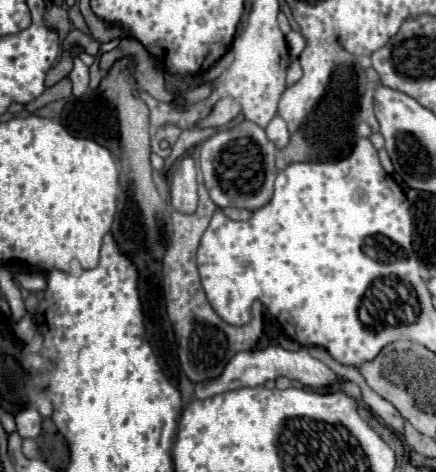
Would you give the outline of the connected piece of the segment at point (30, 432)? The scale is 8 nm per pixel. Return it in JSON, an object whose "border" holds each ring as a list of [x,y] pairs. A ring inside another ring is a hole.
{"border":[[[24,409],[16,415],[16,425],[18,425],[18,433],[22,439],[26,439],[26,437],[36,439],[40,435],[42,417],[36,409]]]}

